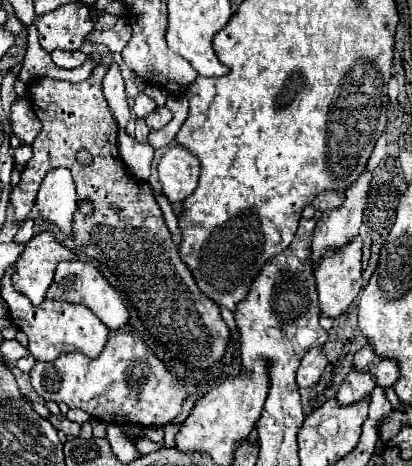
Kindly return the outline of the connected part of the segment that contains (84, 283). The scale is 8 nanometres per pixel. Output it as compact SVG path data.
M61 261L55 273L55 281L47 291L47 297L87 305L109 329L121 329L129 321L129 307L123 303L119 291L109 285L109 281L93 263L87 261Z

